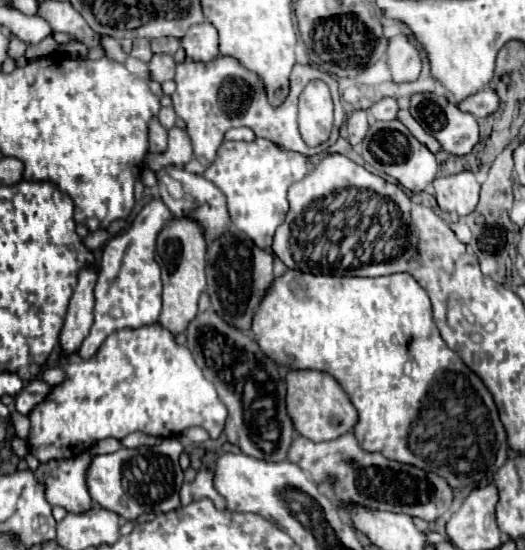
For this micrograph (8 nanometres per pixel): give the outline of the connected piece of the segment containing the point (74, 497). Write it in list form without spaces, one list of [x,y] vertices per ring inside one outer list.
[[[86,451],[72,459],[48,461],[36,469],[36,477],[46,485],[46,499],[70,513],[86,513],[92,499],[86,485],[86,473],[94,453]]]

